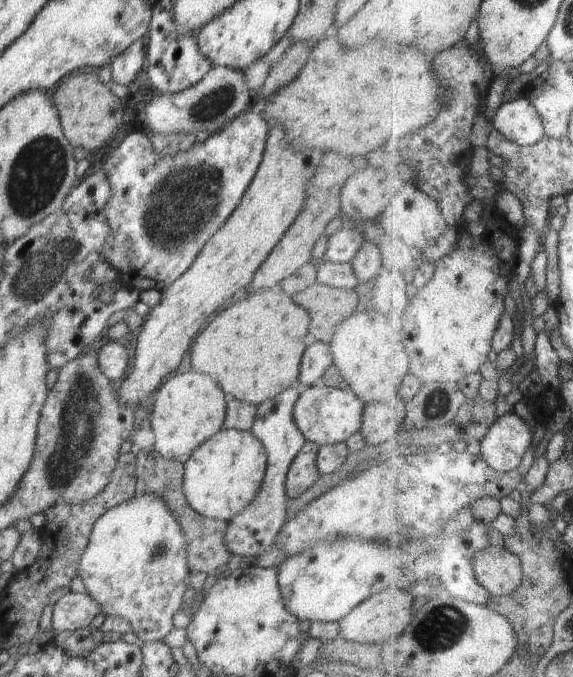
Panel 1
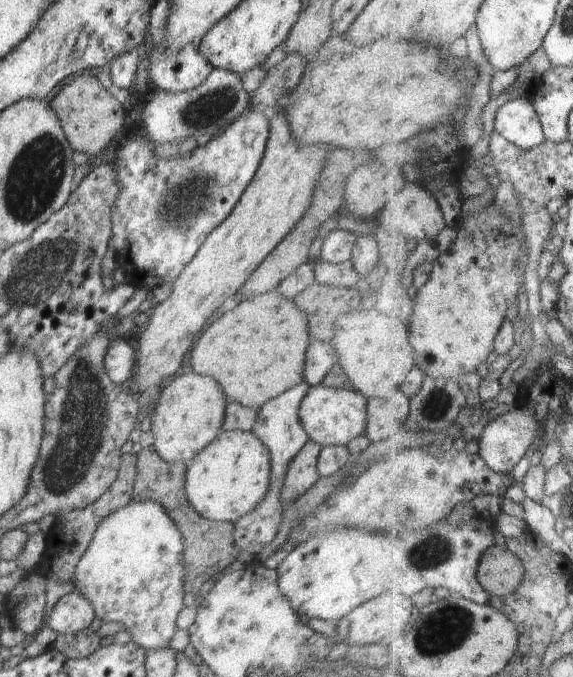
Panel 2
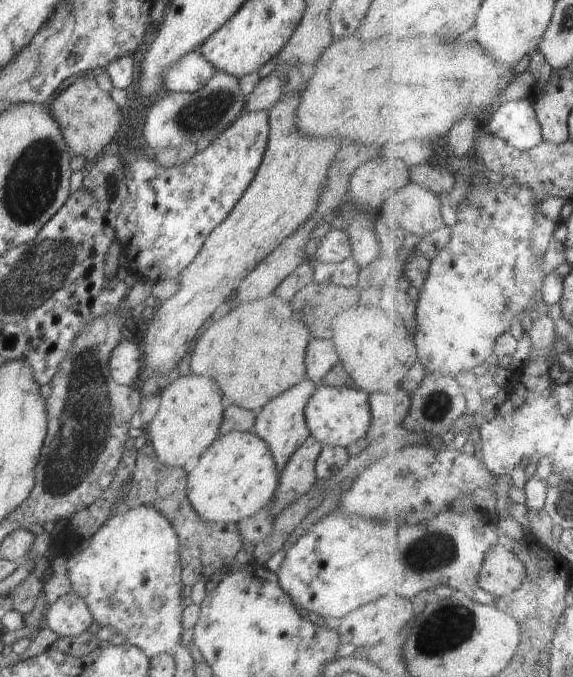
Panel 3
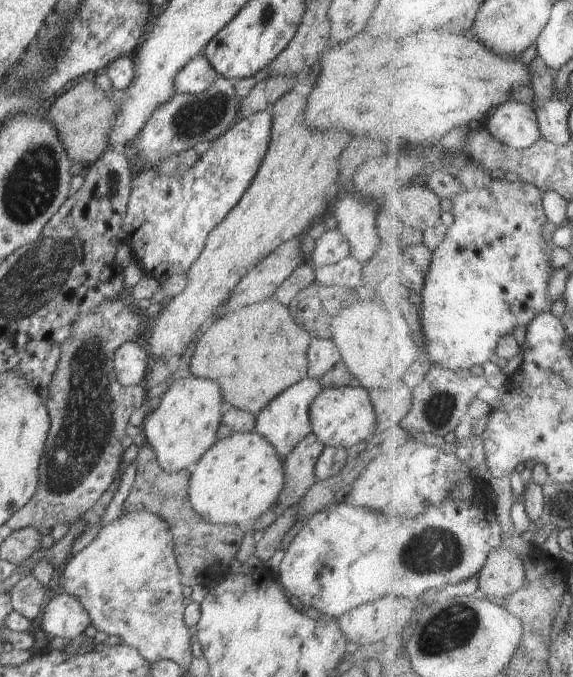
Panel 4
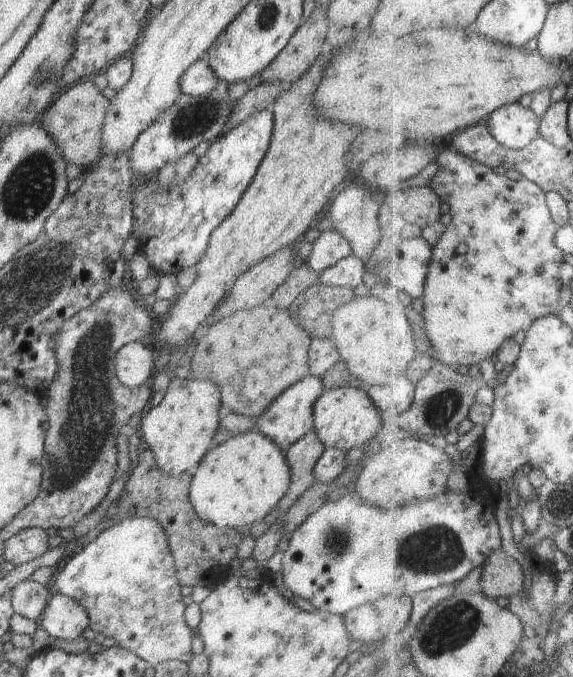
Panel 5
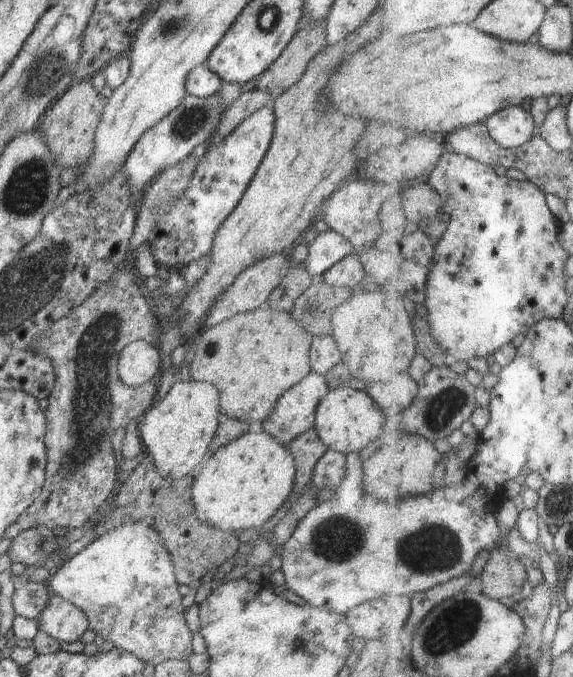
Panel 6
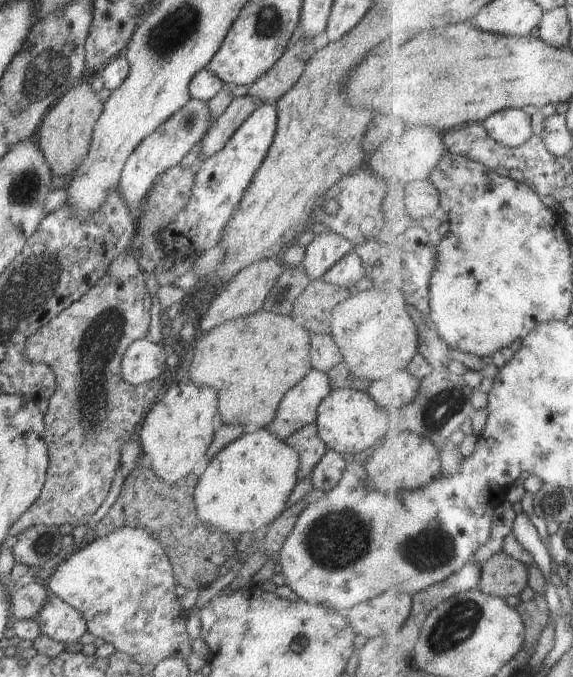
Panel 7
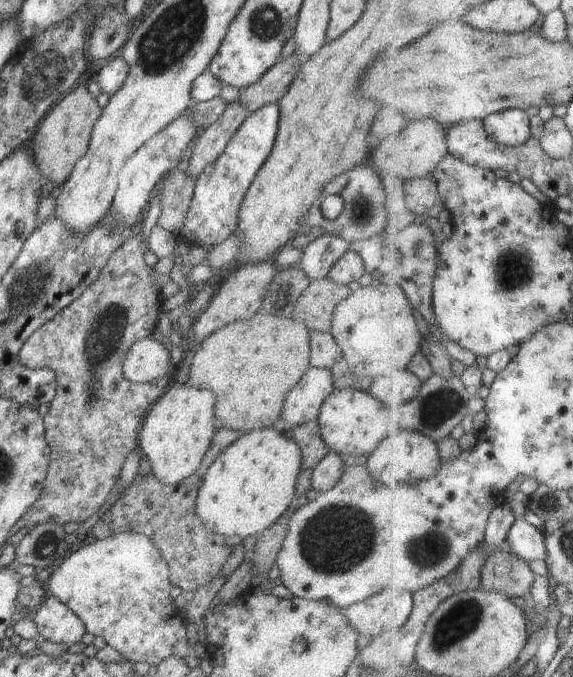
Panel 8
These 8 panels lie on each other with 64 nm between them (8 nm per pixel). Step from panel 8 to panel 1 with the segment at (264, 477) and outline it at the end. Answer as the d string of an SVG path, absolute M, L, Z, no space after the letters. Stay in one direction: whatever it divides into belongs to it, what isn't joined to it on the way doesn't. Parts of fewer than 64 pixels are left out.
M221 429L218 431L212 438L206 440L198 446L196 450L192 450L192 454L188 456L188 460L183 463L185 468L184 480L183 480L183 491L185 494L185 499L188 501L188 504L196 511L198 514L202 516L206 516L210 519L216 520L225 520L229 522L232 520L236 514L240 514L254 498L256 498L256 494L258 494L258 490L260 490L260 484L262 484L262 480L264 480L265 472L266 472L266 464L267 464L267 452L264 448L264 445L251 433L251 431L242 431L238 429Z

